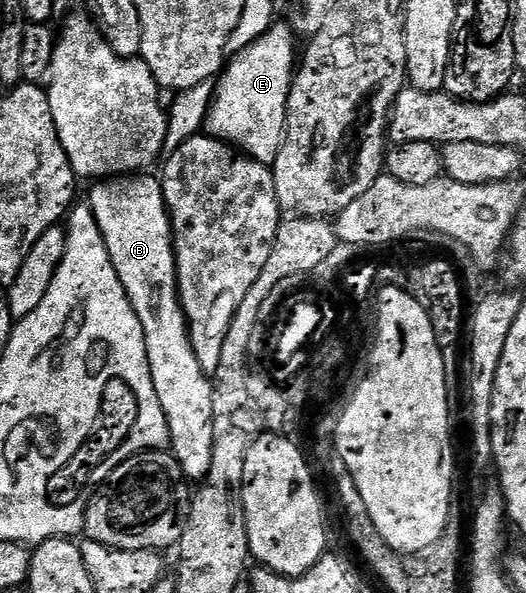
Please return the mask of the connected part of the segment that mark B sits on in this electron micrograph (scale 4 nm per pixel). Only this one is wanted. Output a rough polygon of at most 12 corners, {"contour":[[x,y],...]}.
{"contour":[[160,180],[87,204],[145,336],[172,455],[211,471],[213,382],[177,297]]}

